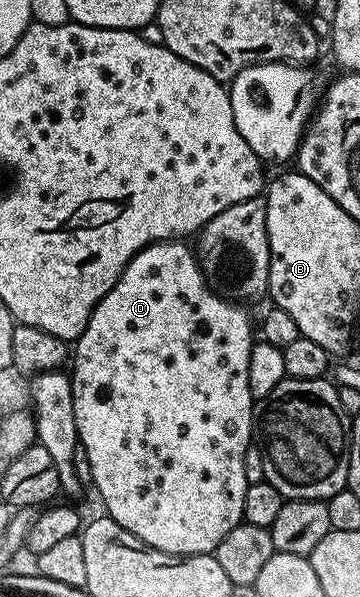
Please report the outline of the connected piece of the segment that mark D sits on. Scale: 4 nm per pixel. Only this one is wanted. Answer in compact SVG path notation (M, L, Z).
M183 240L178 241L160 241L156 245L147 245L146 248L138 255L134 255L134 259L130 259L130 263L122 271L122 275L118 279L118 283L114 283L114 287L105 297L98 303L98 307L94 307L94 311L90 315L90 323L86 323L86 331L82 331L82 335L76 338L74 342L74 352L70 357L70 376L72 379L72 394L74 395L74 423L78 427L78 435L80 440L78 445L85 448L89 452L90 471L93 472L91 484L100 492L100 497L104 500L103 512L107 516L114 518L119 525L126 527L126 531L130 531L138 539L142 539L142 543L146 543L150 547L154 547L158 551L166 551L174 553L180 557L192 557L195 553L215 554L218 543L222 543L222 539L226 539L226 535L230 531L234 531L236 525L244 521L244 512L242 511L242 503L246 503L246 491L248 490L248 480L246 479L246 467L244 460L246 459L246 451L248 446L254 441L254 398L250 391L250 351L254 344L254 317L244 310L239 304L233 303L227 297L221 297L207 281L204 280L204 271L200 267L197 254Z

